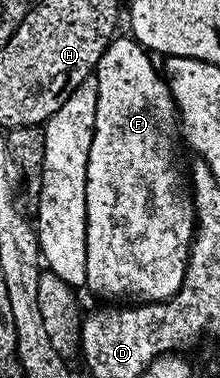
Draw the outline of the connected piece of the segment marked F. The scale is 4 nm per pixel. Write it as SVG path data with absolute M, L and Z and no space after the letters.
M127 35L116 36L115 40L111 42L111 46L105 51L105 55L101 55L99 60L99 67L97 70L97 80L99 82L99 106L97 107L97 115L95 116L95 134L93 135L93 143L89 147L89 163L87 164L87 284L88 290L92 289L99 297L135 297L131 299L138 299L143 303L150 303L153 301L168 301L168 299L175 294L181 287L181 283L185 279L185 271L187 270L187 258L191 256L191 238L195 236L195 219L193 216L193 205L189 200L189 189L179 177L171 178L174 175L175 169L175 133L177 137L177 110L175 108L175 100L171 97L171 91L167 87L166 80L161 76L157 65L154 65L152 54L144 49L138 41L132 39Z

